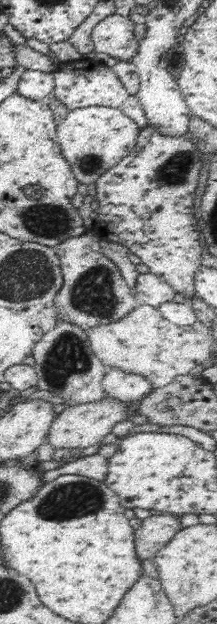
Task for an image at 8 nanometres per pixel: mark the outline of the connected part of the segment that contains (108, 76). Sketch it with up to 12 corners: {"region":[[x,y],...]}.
{"region":[[92,58],[51,74],[71,111],[120,108],[129,95],[112,68]]}

